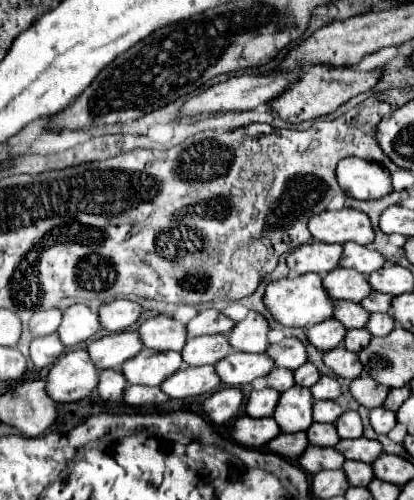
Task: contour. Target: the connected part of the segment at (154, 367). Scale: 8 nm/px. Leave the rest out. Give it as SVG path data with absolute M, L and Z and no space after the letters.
M143 348L135 358L131 358L131 362L121 366L121 372L129 384L159 386L179 368L183 368L183 358L179 352L155 352Z

